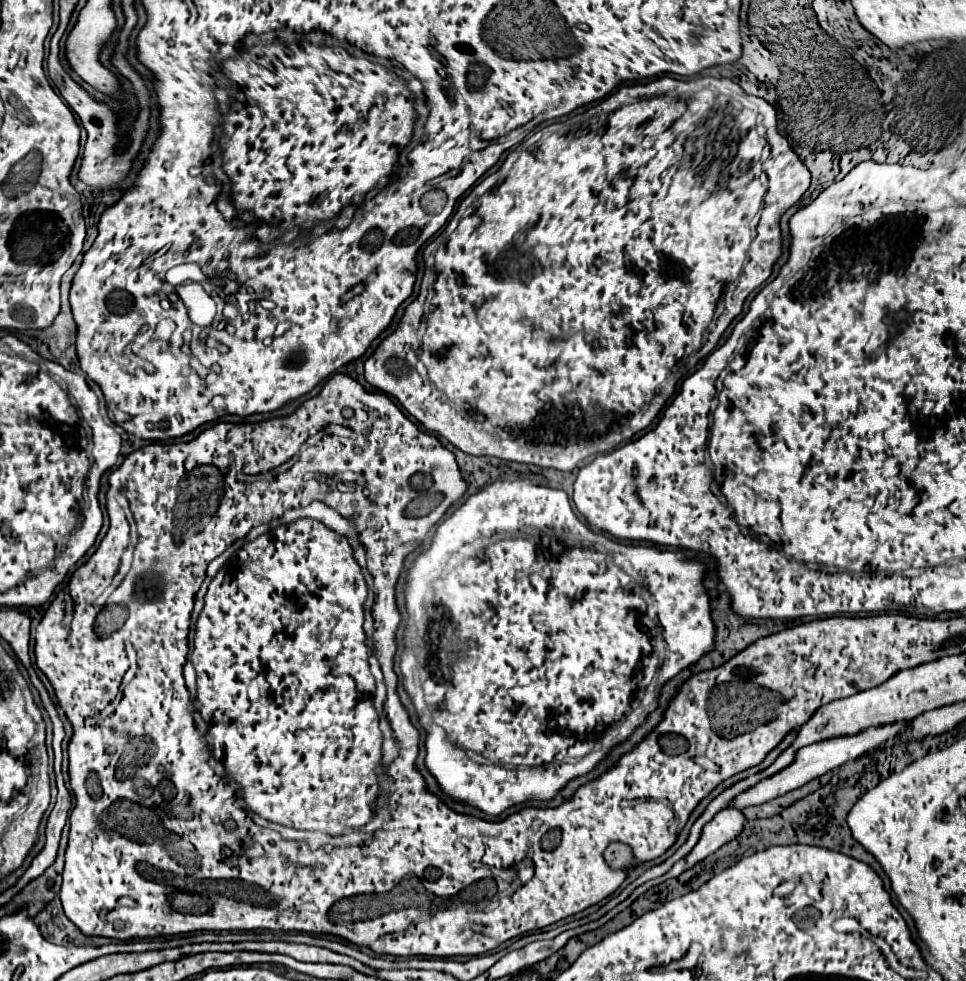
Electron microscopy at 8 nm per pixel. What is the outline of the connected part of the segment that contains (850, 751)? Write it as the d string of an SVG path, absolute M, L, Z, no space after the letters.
M902 723L902 725L884 725L884 727L878 727L878 729L868 729L866 733L858 733L854 737L840 737L840 739L830 739L830 741L822 741L822 743L814 743L814 745L808 745L804 749L798 751L794 763L786 769L782 769L780 773L776 773L774 777L766 779L766 781L760 781L758 785L754 785L754 789L748 789L746 793L738 795L736 801L734 801L734 809L744 809L748 805L760 805L764 801L770 801L774 797L780 797L788 791L794 791L802 785L806 785L808 781L816 779L816 777L822 777L824 773L828 771L834 771L838 767L842 767L844 763L852 761L852 759L858 759L860 755L864 755L866 751L872 751L876 749L878 745L886 743L888 739L892 739L894 735L898 735L902 731L902 727L906 727L908 723Z

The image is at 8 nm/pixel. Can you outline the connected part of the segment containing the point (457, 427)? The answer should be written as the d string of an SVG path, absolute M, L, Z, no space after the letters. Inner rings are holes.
M662 76L643 85L624 85L612 95L614 97L604 99L582 115L538 131L534 135L534 145L519 145L507 156L496 173L474 185L469 195L458 201L443 232L422 251L426 267L430 270L425 271L423 279L431 279L428 288L432 285L428 327L422 341L418 339L418 328L426 315L424 301L412 301L396 331L388 339L384 339L382 345L370 357L370 361L366 361L366 379L374 377L372 385L376 389L396 397L402 407L412 417L416 417L428 431L446 437L454 447L468 455L486 455L546 469L572 471L582 459L612 451L618 443L628 441L636 433L646 429L656 419L664 403L674 395L676 383L688 377L690 371L694 371L696 365L702 361L694 353L698 353L698 345L702 345L702 337L706 337L704 331L710 327L722 297L725 295L726 308L715 322L715 331L708 331L708 336L722 336L732 319L740 315L746 297L772 275L772 267L782 255L782 231L778 225L780 215L788 207L798 203L810 187L810 171L792 151L786 135L777 132L776 109L764 99L746 94L739 84L731 79L703 76L680 80ZM698 123L710 127L710 143L708 129L702 133L702 137L696 137L692 141L688 141L690 137L676 135L682 129L692 129L692 135L700 135L696 131ZM764 145L774 146L771 146L768 158L760 165L760 151ZM762 166L768 179L768 191L760 181Z

